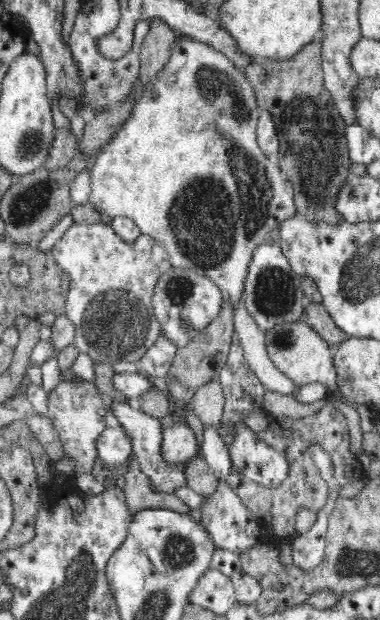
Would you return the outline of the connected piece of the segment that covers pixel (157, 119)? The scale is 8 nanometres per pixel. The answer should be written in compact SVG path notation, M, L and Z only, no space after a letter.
M194 38L180 39L176 43L176 46L172 47L171 59L168 61L168 65L160 71L160 75L156 81L142 95L138 96L136 103L132 107L131 115L116 130L116 135L101 150L92 165L89 166L92 176L92 196L90 197L90 202L92 202L92 205L100 214L106 213L112 218L114 216L126 216L134 219L138 227L140 227L141 233L154 236L154 238L158 239L160 245L166 248L172 267L193 271L196 275L211 279L225 296L227 305L229 305L229 310L231 311L233 331L238 334L244 359L257 379L257 382L260 382L260 386L265 391L272 391L274 393L280 393L280 395L295 398L300 397L300 393L302 393L304 387L296 384L294 380L290 379L285 373L282 373L269 358L266 349L265 331L260 329L256 320L249 314L245 301L246 279L254 251L256 251L259 245L269 240L270 231L274 231L283 219L294 216L296 211L292 190L288 188L283 171L277 165L275 158L266 154L266 150L258 142L257 127L261 110L258 99L256 99L254 86L252 86L252 82L246 76L243 68L239 68L222 51L219 51L219 49L213 47L210 43L205 43L205 41Z

